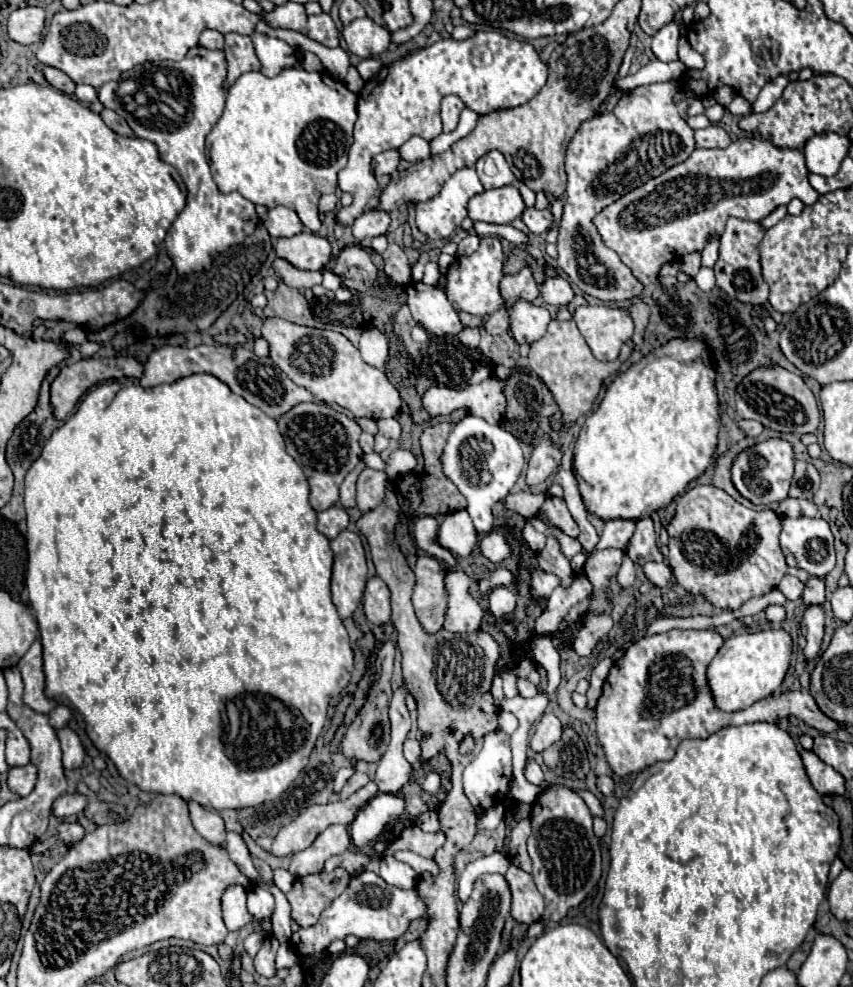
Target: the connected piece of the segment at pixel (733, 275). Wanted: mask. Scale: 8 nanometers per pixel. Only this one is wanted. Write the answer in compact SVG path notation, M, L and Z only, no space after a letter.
M731 217L719 239L719 259L713 267L715 279L717 279L715 281L717 289L721 289L729 297L733 297L741 303L749 303L749 305L763 305L763 303L767 303L767 297L769 297L769 287L761 275L761 265L759 265L757 245L761 239L763 239L763 229L759 223Z

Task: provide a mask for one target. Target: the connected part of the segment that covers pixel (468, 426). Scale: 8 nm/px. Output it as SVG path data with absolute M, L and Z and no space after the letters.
M467 415L459 423L455 423L441 453L443 475L467 499L467 513L471 515L479 535L491 533L493 529L491 507L507 497L509 489L519 479L523 465L525 459L519 441L499 425L489 425L487 421L473 415Z

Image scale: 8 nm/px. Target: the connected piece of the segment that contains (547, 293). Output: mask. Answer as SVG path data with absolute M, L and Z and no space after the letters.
M557 275L557 277L545 279L545 283L541 285L541 295L543 295L545 303L561 307L561 305L567 305L573 299L573 289L571 289L567 279Z

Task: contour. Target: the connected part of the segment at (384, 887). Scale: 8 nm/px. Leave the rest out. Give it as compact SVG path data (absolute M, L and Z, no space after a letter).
M363 871L351 877L347 889L327 907L315 925L299 929L289 939L291 949L303 957L315 955L325 951L333 941L345 939L355 935L359 939L373 939L373 941L393 941L399 939L413 919L425 917L425 903L419 899L415 889L401 891L393 885L387 885L379 875L373 871Z

